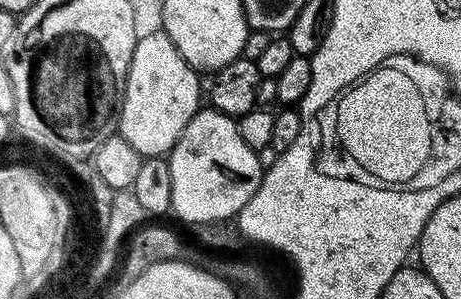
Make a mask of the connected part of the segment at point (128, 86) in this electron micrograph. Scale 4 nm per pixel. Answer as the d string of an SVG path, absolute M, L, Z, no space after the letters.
M164 32L138 38L121 99L119 132L145 158L168 155L203 102L203 82Z

